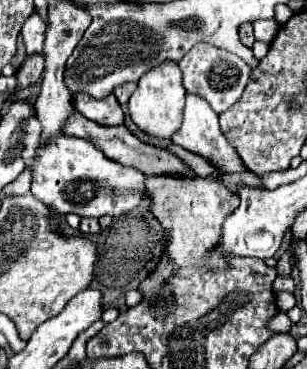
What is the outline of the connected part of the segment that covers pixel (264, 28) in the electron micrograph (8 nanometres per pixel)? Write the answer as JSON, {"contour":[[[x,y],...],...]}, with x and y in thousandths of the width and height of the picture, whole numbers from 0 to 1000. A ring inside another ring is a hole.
{"contour":[[[837,54],[837,60],[824,60],[824,70],[831,70],[831,103],[837,108],[870,114],[870,119],[889,114],[889,103],[902,92],[902,60],[889,60],[889,54]]]}

